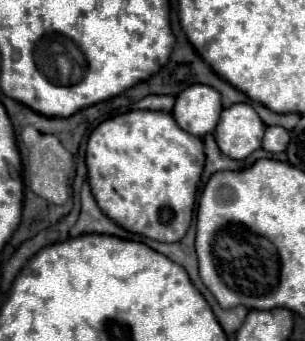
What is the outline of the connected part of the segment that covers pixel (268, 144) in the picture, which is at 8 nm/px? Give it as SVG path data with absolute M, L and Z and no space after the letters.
M271 125L267 127L267 133L263 137L263 149L265 151L271 151L271 153L281 153L285 151L289 143L289 131L285 127L279 127L279 125Z

